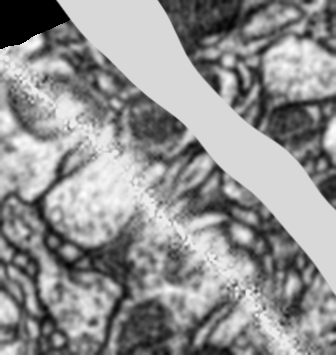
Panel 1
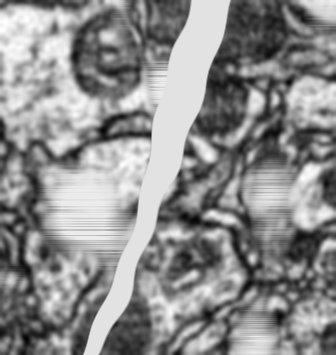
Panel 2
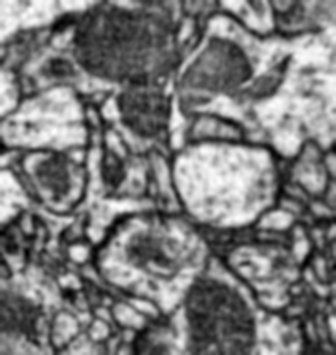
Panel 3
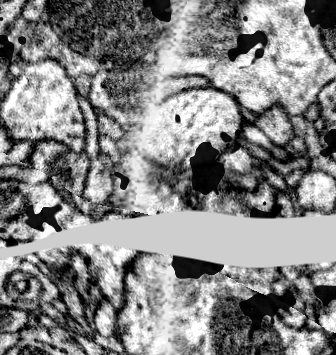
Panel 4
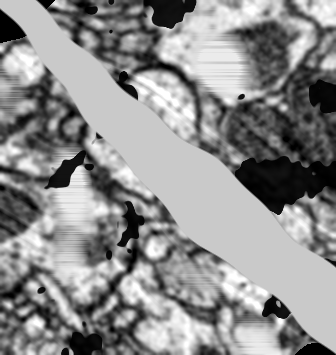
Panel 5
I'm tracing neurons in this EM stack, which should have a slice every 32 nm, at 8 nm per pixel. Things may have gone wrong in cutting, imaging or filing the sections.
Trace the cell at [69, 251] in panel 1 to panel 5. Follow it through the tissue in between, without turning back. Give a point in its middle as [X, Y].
[72, 126]

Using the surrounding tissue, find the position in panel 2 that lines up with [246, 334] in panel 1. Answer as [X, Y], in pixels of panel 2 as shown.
[212, 354]

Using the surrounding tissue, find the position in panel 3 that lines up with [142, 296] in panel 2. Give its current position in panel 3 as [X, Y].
[197, 276]

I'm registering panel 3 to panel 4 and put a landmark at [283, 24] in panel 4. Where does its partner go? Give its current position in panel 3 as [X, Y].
[320, 65]

